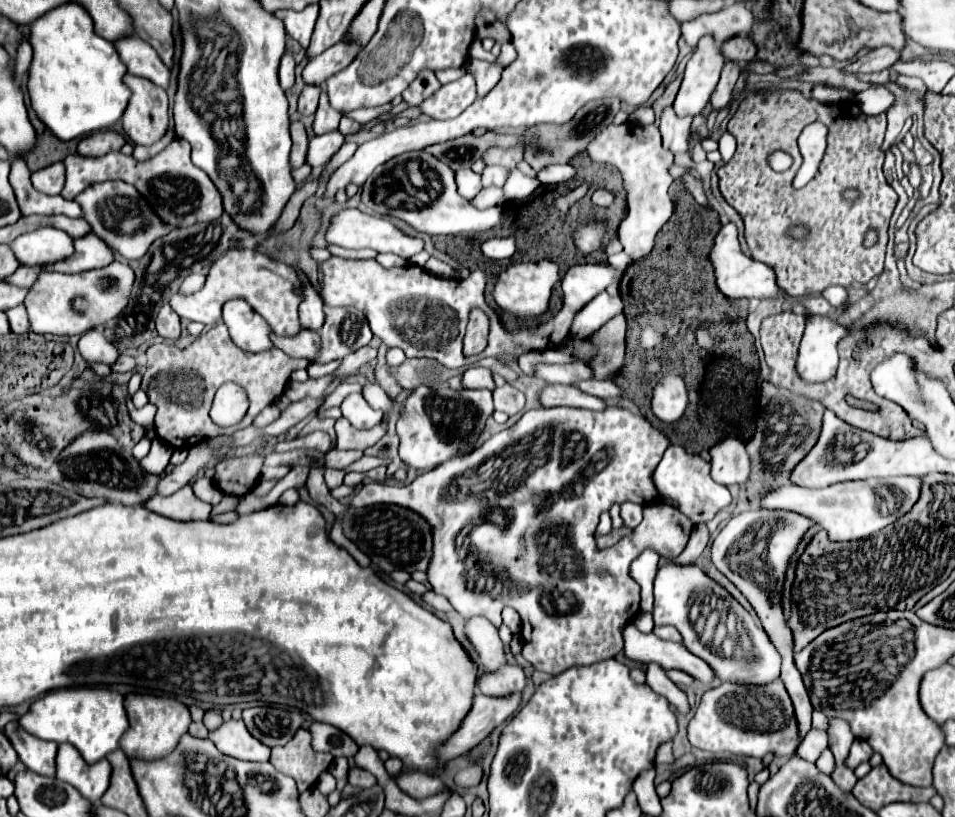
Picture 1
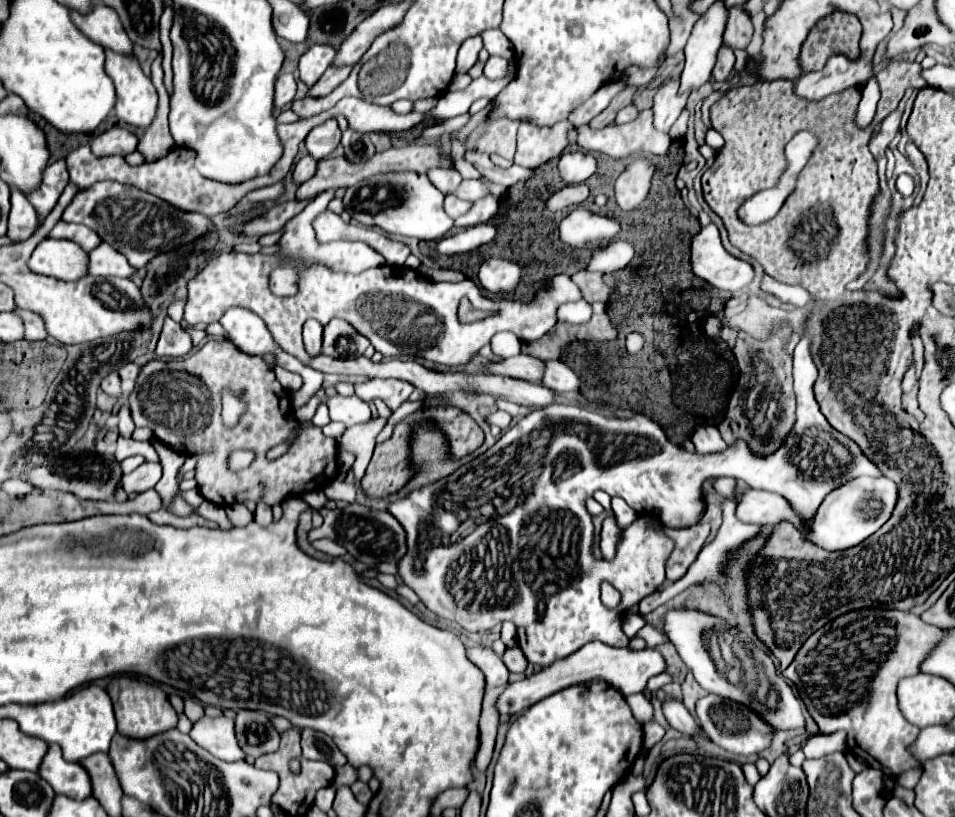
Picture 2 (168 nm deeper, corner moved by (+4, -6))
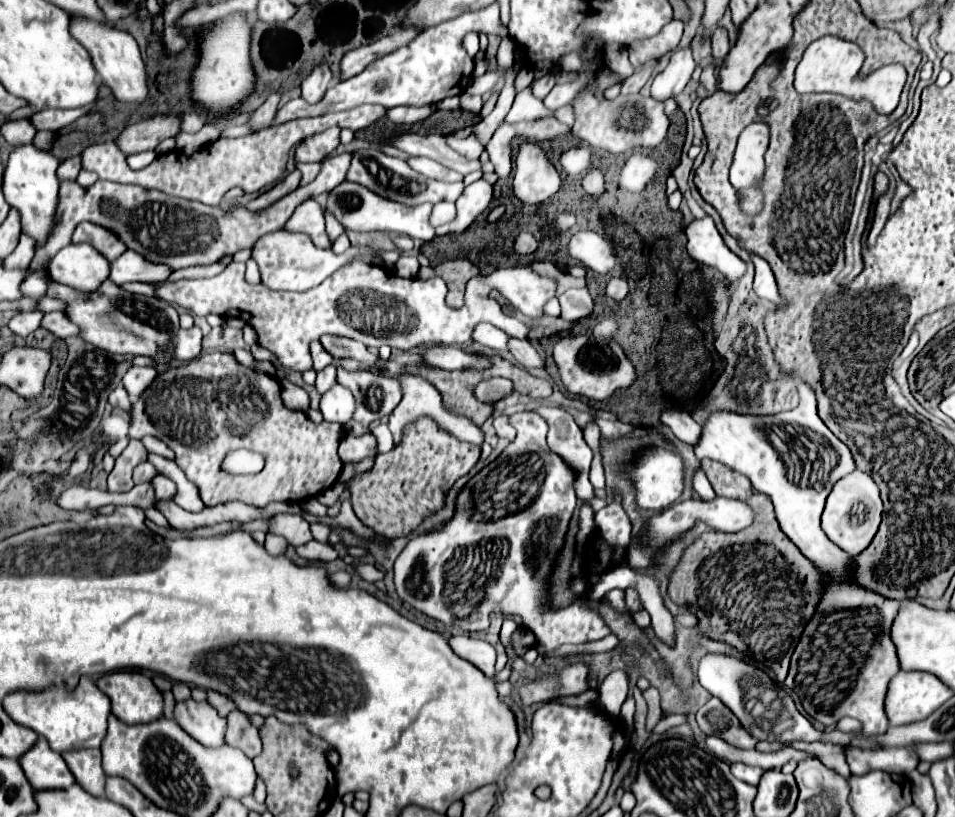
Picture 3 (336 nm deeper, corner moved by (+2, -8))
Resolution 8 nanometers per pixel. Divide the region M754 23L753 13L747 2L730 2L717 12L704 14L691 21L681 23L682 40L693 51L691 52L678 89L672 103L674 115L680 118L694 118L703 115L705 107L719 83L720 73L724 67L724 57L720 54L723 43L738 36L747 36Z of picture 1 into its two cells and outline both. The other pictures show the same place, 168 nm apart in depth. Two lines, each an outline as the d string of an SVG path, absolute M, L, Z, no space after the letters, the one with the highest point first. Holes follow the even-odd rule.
M730 2L717 12L681 23L682 40L694 51L702 38L712 38L716 48L738 36L747 36L754 23L747 2Z
M706 37L700 39L686 64L672 109L677 117L694 118L703 115L707 103L711 101L724 67L724 57L712 38Z

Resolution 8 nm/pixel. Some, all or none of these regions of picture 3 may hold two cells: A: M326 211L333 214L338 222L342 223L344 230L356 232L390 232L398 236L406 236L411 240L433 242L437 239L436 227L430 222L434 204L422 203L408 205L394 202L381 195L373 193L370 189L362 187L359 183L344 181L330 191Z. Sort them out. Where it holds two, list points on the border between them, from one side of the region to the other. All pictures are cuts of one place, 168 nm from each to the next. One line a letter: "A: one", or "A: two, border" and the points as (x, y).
A: one

